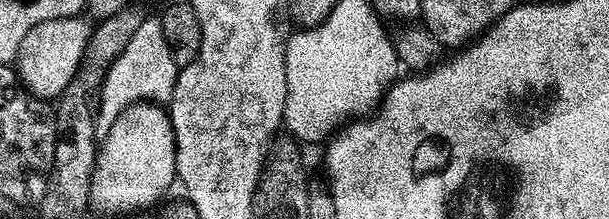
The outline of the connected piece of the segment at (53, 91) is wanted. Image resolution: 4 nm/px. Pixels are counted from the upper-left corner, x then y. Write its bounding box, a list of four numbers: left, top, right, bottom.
[16,18,91,101]

